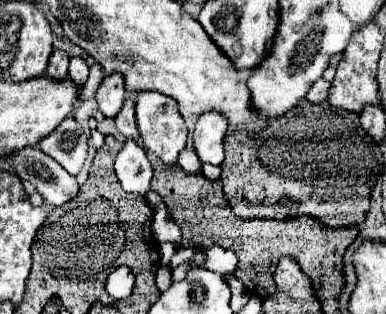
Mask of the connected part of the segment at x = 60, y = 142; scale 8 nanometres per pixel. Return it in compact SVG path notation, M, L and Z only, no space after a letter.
M68 116L56 126L54 132L42 138L40 148L66 172L78 174L88 154L88 136L84 134L82 126L72 116Z

